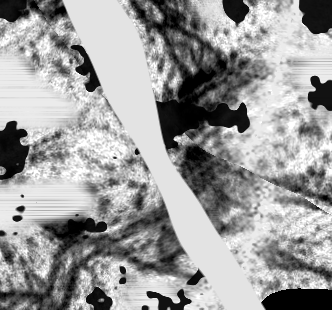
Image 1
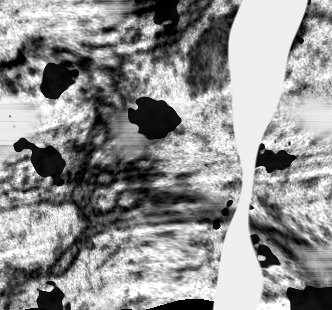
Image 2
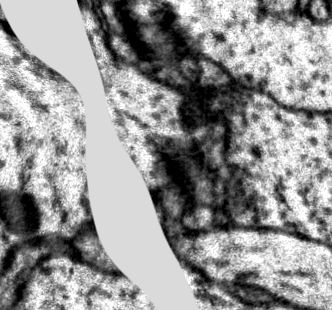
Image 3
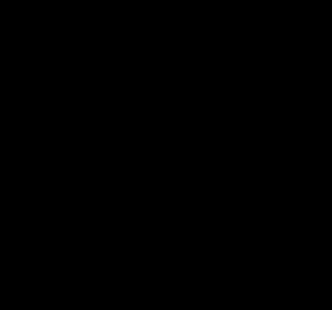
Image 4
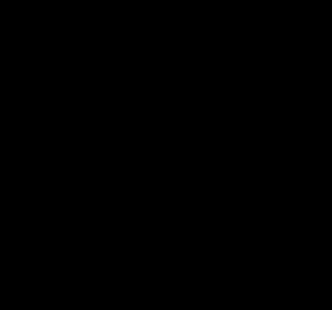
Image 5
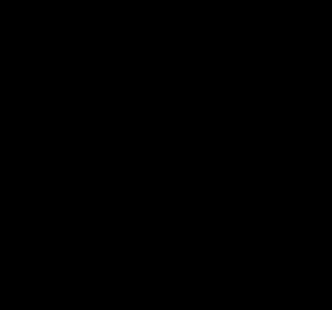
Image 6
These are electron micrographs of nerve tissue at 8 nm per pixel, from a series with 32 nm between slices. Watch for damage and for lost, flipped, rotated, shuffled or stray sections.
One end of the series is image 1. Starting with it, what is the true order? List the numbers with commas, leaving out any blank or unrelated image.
1, 3, 2

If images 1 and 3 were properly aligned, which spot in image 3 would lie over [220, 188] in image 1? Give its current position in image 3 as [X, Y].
[192, 186]

